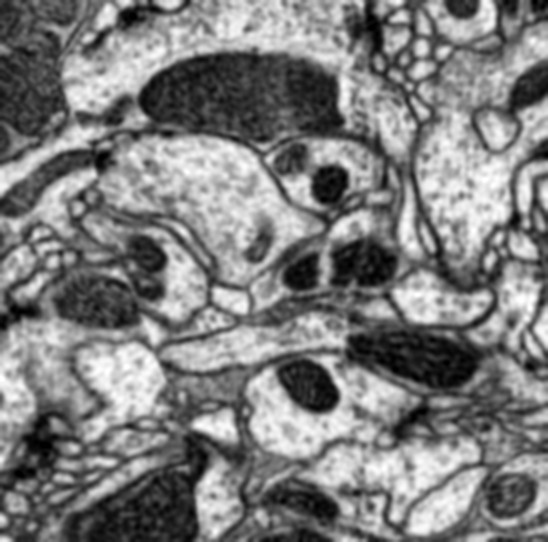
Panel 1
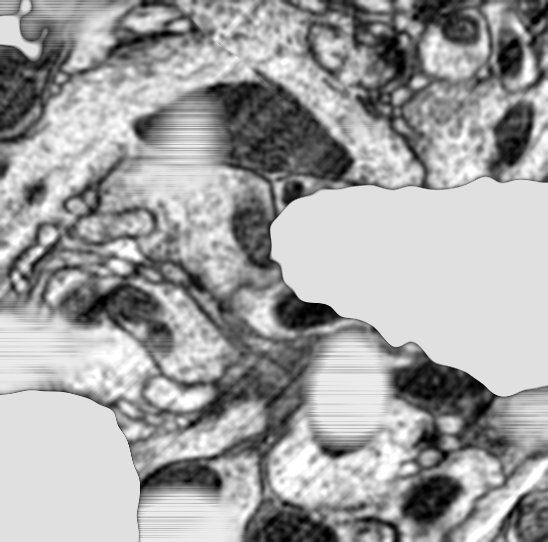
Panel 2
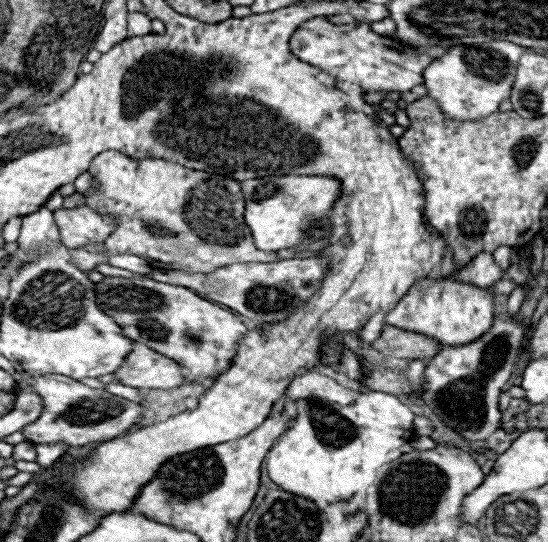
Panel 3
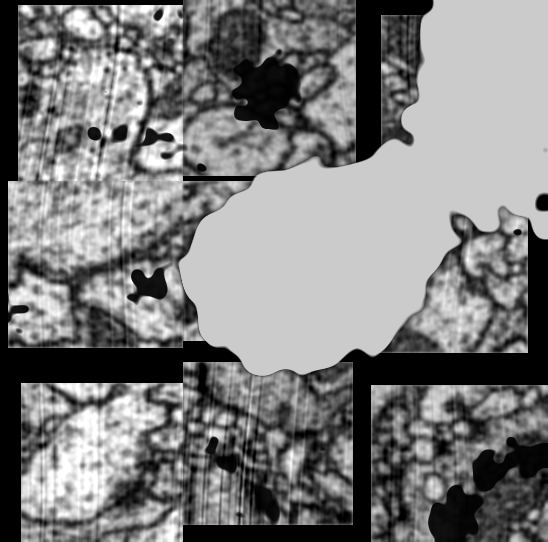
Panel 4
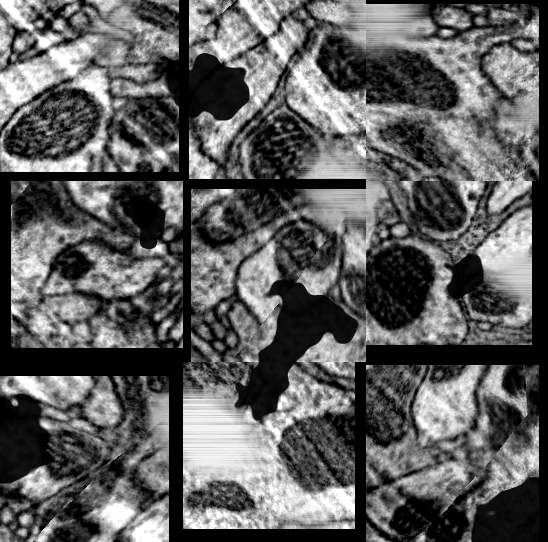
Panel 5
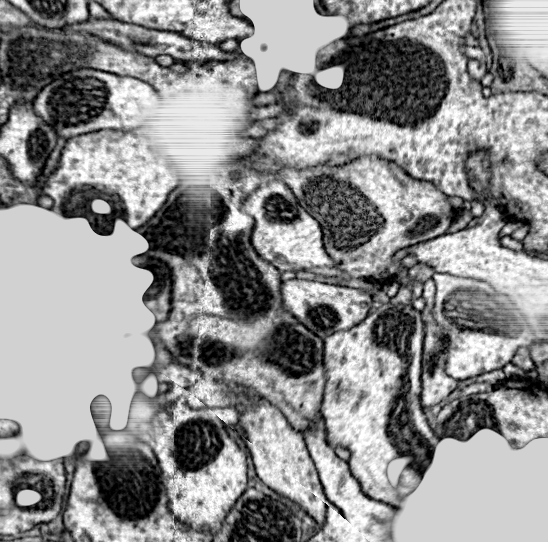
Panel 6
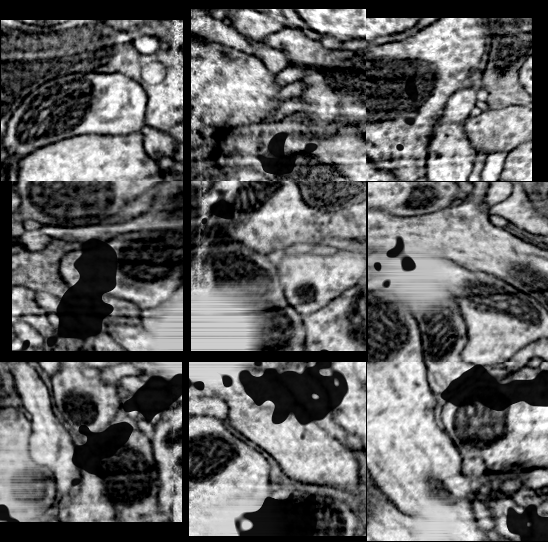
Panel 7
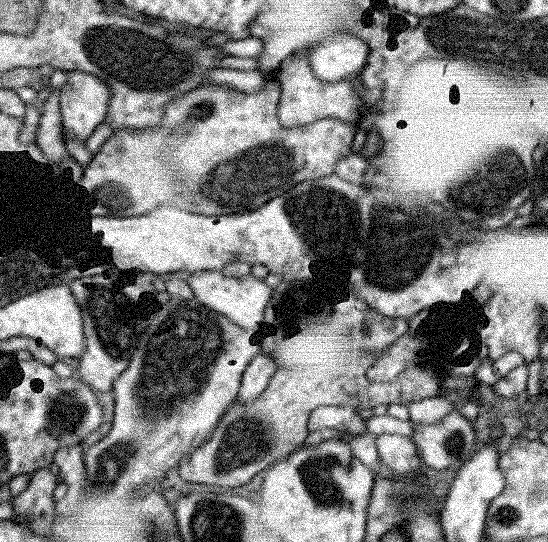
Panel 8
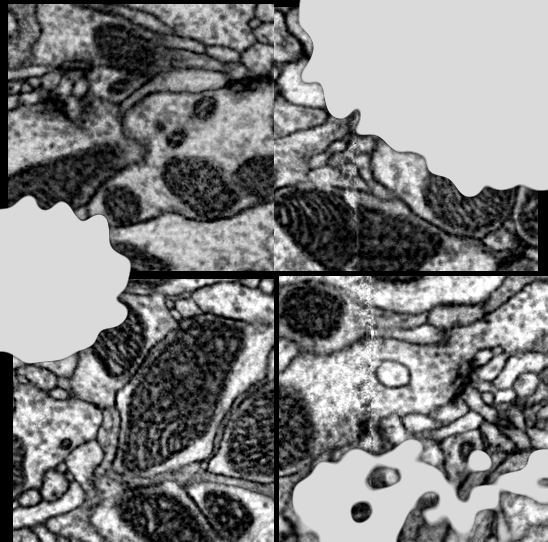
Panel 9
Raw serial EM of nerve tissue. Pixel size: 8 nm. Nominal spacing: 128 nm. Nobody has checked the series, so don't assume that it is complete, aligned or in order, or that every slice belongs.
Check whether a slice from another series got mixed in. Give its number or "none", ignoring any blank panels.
4

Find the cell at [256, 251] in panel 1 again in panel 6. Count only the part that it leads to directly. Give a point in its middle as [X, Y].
[365, 217]

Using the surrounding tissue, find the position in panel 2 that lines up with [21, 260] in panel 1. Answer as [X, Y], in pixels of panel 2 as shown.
[29, 258]

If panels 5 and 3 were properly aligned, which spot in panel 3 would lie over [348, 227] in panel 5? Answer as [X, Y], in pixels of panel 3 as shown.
[531, 72]

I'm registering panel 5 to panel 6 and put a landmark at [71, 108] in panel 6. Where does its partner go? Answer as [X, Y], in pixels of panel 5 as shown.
[324, 263]

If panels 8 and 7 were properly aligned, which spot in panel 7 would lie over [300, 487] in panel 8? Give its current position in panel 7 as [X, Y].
[228, 475]

